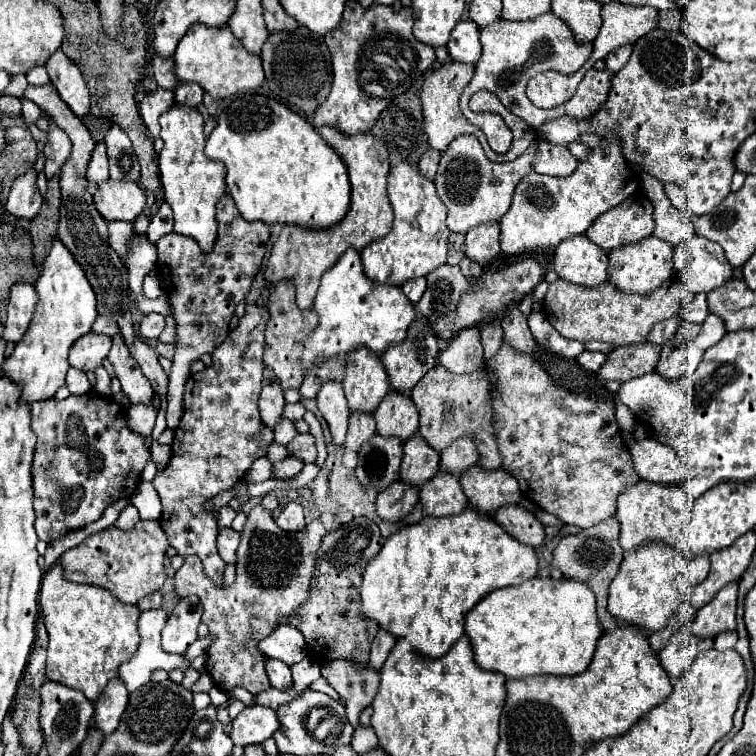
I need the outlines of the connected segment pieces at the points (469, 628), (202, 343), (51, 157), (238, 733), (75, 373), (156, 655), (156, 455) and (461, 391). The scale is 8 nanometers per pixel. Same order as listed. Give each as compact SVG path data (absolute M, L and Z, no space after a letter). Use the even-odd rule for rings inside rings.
M533 577L517 587L497 589L483 597L465 617L465 635L473 647L473 657L485 671L499 671L507 679L533 675L577 675L583 673L595 653L601 627L595 615L595 595L585 583L575 579Z
M225 195L217 205L217 223L219 237L209 255L199 249L195 239L177 233L161 237L157 243L157 265L163 281L163 291L169 297L171 313L177 319L175 359L171 367L165 409L169 429L175 429L183 415L183 387L189 377L189 365L197 361L203 353L213 353L215 347L219 347L219 343L223 343L229 335L229 323L235 307L249 293L249 287L261 269L265 243L269 239L269 225L261 221L247 223L239 215L229 195Z
M49 119L49 123L51 123L49 143L45 145L45 151L43 151L45 153L45 175L47 175L47 181L61 171L63 163L67 161L67 157L71 153L69 137L61 129L57 129L51 119Z
M245 707L235 719L233 719L233 729L229 737L233 739L235 745L253 745L253 743L263 743L269 739L275 731L279 729L279 719L277 711L271 707Z
M69 369L67 371L67 379L65 379L67 383L67 389L73 393L73 395L83 395L83 393L89 393L91 391L91 385L89 385L89 381L87 381L87 375L85 375L85 371L79 371L79 369Z
M163 607L141 613L141 619L139 619L141 645L139 645L137 653L133 655L133 659L123 663L119 669L119 679L125 683L129 693L133 693L139 687L143 687L145 683L149 683L149 675L155 669L171 671L175 667L187 669L191 665L183 657L163 651L161 629L163 629L165 621L167 621L167 611Z
M157 441L151 443L151 451L153 451L153 463L155 465L167 465L171 459L171 447L169 445L161 445Z
M435 365L411 391L411 401L419 409L419 437L423 437L437 453L449 447L459 437L471 437L479 451L481 469L499 469L501 453L495 441L495 409L491 401L491 383L485 369L457 375L447 371L443 365Z

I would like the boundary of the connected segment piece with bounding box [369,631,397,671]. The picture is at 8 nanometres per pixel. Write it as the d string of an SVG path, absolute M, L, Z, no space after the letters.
M379 631L375 641L371 643L371 655L369 655L369 667L379 671L389 655L389 651L393 649L393 645L397 643L397 639L393 639L393 635L389 635L387 631Z

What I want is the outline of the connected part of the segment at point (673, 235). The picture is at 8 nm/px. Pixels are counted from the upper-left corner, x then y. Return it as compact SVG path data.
M641 173L641 183L645 187L645 193L649 201L653 203L653 219L655 219L655 231L653 235L671 243L673 247L695 237L693 221L685 215L681 215L667 199L663 191L663 183L653 179L649 173Z

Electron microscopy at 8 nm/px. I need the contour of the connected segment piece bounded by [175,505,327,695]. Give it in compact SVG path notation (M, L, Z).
M257 505L249 511L241 533L237 579L233 585L215 587L211 579L203 575L199 557L185 557L183 567L175 573L175 591L179 597L197 595L203 603L203 623L207 623L213 639L207 651L207 671L221 691L245 687L257 695L265 691L265 687L271 687L265 675L265 655L257 649L257 643L277 629L281 615L293 615L297 603L305 603L305 591L309 591L309 579L313 577L313 555L325 533L323 523L317 519L303 531L287 533L277 527L267 509Z

